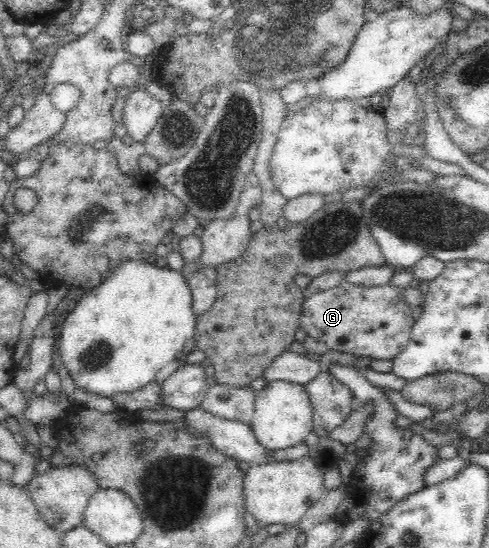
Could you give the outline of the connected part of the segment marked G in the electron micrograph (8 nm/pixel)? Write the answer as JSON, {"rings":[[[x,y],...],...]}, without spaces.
{"rings":[[[342,282],[336,287],[313,293],[303,301],[302,311],[299,317],[299,327],[306,331],[307,335],[325,343],[329,349],[352,353],[357,357],[371,357],[372,359],[392,360],[397,353],[406,347],[410,341],[414,317],[412,307],[404,299],[403,289],[386,284],[381,286],[364,287],[348,282]]]}

